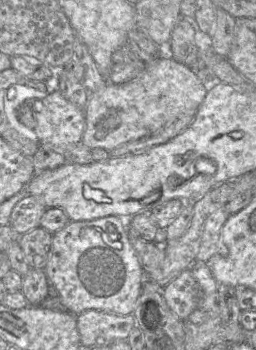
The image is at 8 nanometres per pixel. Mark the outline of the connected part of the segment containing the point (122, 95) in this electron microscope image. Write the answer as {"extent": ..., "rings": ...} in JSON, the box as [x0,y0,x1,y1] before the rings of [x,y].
{"extent":[81,54,207,151],"rings":[[[170,54],[148,63],[137,78],[125,84],[108,83],[103,90],[90,93],[85,107],[85,130],[81,142],[89,149],[107,151],[147,136],[184,115],[195,116],[207,89],[193,69],[174,60]]]}

